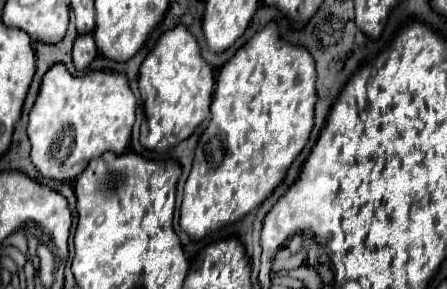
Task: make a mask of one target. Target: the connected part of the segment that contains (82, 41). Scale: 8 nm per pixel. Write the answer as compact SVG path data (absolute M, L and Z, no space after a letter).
M84 33L84 35L78 35L76 41L74 41L74 51L72 51L72 57L74 57L74 67L78 71L82 71L84 67L90 65L90 61L98 55L98 49L96 49L96 41L94 41L94 33Z

